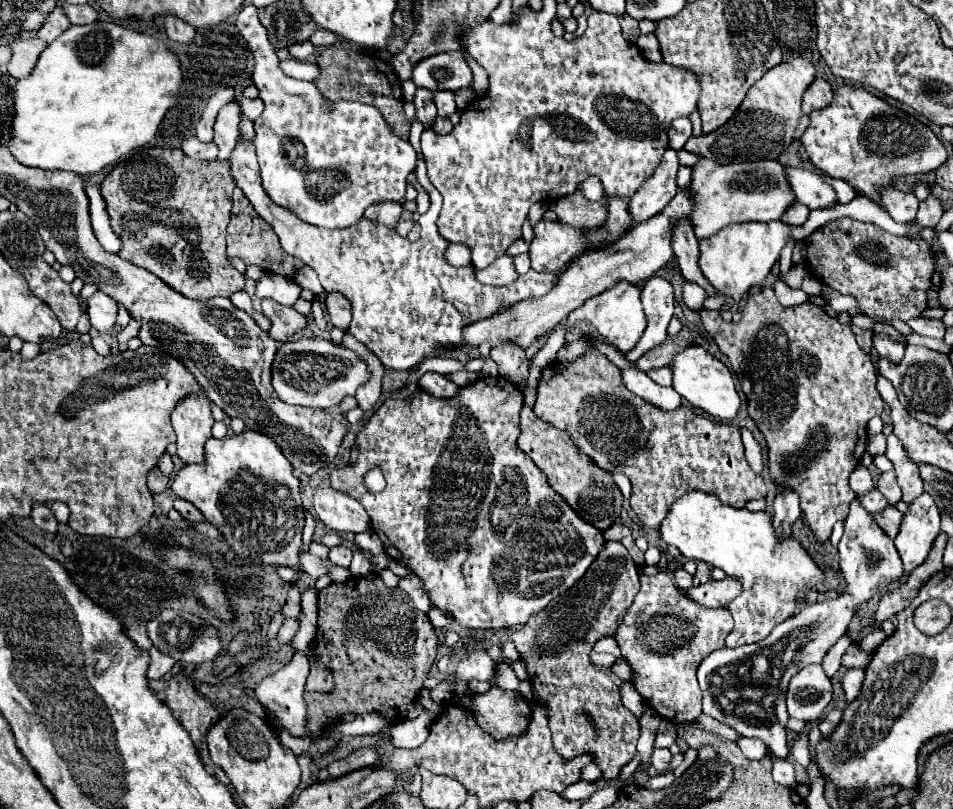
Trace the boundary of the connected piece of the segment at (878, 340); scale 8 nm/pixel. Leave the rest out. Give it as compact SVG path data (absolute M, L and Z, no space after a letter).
M874 334L874 348L882 358L888 358L890 362L900 362L904 358L904 346L886 334Z

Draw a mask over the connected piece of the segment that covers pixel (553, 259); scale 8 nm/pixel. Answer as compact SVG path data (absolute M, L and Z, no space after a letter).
M540 220L534 228L534 240L530 244L528 254L536 272L558 274L566 270L572 260L576 260L588 250L590 240L584 228Z

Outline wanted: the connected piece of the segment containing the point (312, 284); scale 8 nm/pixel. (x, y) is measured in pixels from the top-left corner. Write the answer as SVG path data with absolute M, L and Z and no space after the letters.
M302 266L298 270L298 274L294 276L296 284L300 284L302 288L314 292L314 294L320 294L322 292L322 286L320 286L320 280L316 278L316 272L310 268L310 266Z

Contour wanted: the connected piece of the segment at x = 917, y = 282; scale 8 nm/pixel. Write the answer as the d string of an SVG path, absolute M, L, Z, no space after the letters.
M852 218L834 220L830 224L834 228L826 224L806 238L808 270L840 294L854 296L858 312L866 316L904 322L922 318L922 312L930 308L926 292L934 290L932 276L936 274L936 258L930 244L922 238L892 236L874 224Z

